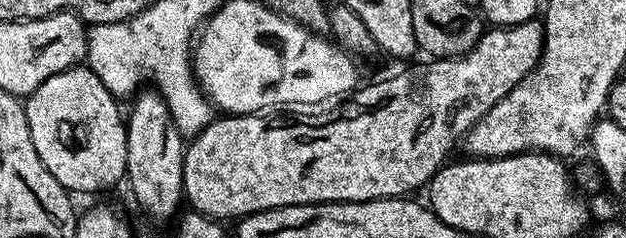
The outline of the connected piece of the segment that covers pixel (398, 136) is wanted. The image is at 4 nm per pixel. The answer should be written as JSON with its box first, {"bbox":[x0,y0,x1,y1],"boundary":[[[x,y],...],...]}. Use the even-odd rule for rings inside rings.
{"bbox":[184,19,544,221],"boundary":[[[531,19],[525,23],[519,23],[513,27],[493,26],[485,30],[480,40],[471,47],[464,55],[457,59],[434,59],[429,58],[428,63],[420,63],[416,68],[408,67],[389,79],[380,79],[369,87],[361,86],[351,96],[353,107],[349,109],[348,115],[336,115],[333,119],[324,119],[321,123],[304,123],[303,114],[300,113],[257,113],[254,115],[228,115],[227,117],[213,118],[207,123],[197,135],[191,136],[190,142],[184,149],[184,194],[186,203],[193,211],[199,211],[217,221],[239,221],[246,215],[253,215],[266,209],[278,209],[286,205],[306,205],[307,203],[329,203],[330,201],[374,201],[375,199],[389,199],[395,195],[404,197],[415,187],[423,188],[436,176],[436,172],[444,166],[448,155],[456,147],[456,142],[467,136],[469,129],[479,121],[514,85],[518,85],[536,67],[544,52],[544,24]]]}

